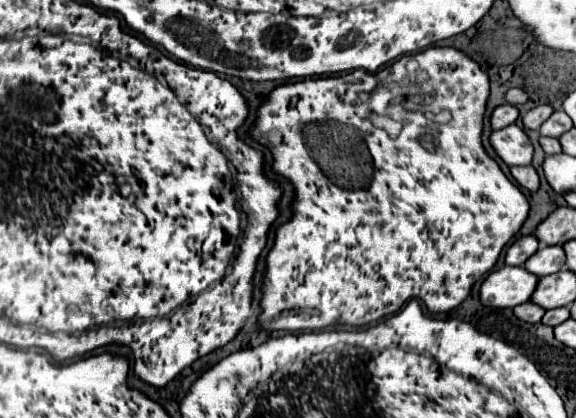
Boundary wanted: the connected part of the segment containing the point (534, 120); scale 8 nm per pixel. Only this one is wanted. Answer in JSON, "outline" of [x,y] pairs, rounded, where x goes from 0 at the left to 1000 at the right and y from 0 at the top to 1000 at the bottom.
{"outline":[[[936,251],[936,256],[925,256],[922,266],[911,270],[908,280],[908,299],[911,309],[936,309],[939,294],[960,270],[960,256],[957,251]]]}

